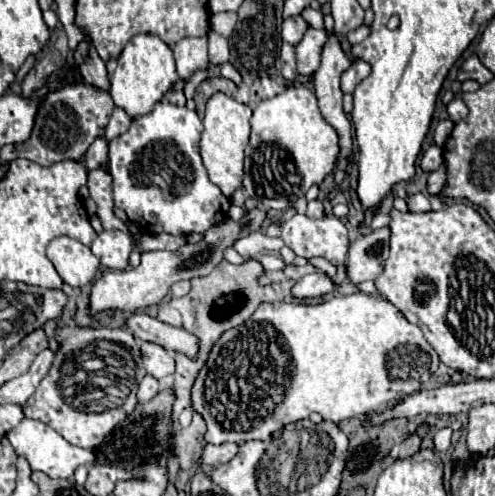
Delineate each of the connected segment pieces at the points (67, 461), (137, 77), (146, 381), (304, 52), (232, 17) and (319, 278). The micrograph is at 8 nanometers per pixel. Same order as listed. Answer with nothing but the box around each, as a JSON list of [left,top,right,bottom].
[[7,418,95,478],[109,34,177,118],[137,376,159,402],[295,28,327,76],[211,12,237,38],[293,272,333,298]]

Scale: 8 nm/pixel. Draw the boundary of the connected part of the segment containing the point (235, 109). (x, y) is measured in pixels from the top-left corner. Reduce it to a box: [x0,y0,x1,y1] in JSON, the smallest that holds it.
[199,92,251,198]

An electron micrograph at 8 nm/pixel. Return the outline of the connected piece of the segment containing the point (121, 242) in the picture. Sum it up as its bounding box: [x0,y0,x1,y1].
[91,230,133,270]

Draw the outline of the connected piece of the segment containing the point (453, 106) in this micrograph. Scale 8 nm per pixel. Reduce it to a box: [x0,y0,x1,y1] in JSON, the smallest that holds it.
[447,98,467,122]

